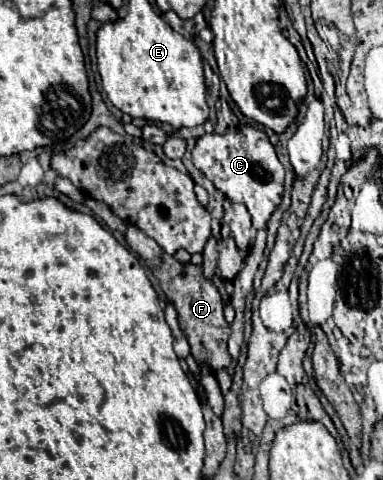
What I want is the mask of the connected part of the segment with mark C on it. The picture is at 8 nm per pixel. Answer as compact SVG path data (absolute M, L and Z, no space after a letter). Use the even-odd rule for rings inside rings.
M244 124L240 128L230 128L220 134L204 134L198 138L192 150L192 162L202 170L214 186L224 192L232 202L240 202L248 208L254 228L264 228L270 214L276 210L284 188L284 166L280 164L274 146L270 144L264 130Z

